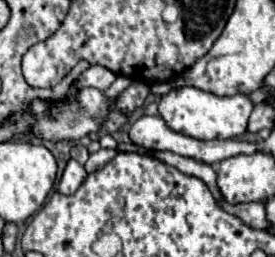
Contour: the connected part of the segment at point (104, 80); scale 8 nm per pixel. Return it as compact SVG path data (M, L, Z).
M90 66L76 82L76 88L94 86L98 90L106 90L116 80L116 74L104 66Z

